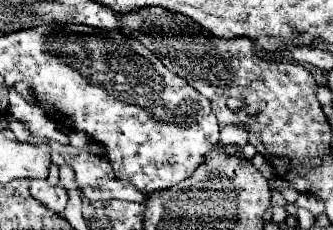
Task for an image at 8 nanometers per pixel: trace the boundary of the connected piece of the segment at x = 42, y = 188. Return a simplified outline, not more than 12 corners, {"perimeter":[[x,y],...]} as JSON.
{"perimeter":[[31,180],[31,194],[55,214],[69,200],[61,184]]}

